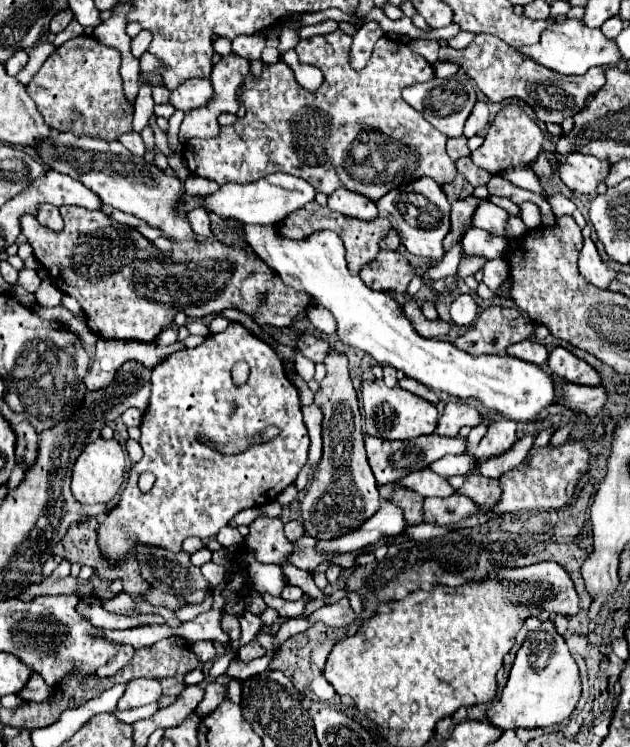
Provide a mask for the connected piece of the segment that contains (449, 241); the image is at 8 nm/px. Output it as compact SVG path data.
M459 198L451 204L451 232L445 238L445 250L453 246L453 242L461 236L463 228L471 228L471 216L479 204L479 198Z

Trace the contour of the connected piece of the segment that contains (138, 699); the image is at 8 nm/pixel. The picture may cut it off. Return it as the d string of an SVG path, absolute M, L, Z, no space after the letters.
M137 678L127 684L125 694L119 698L117 708L119 710L129 710L137 706L145 706L151 702L157 702L161 698L161 684L159 680L153 678Z

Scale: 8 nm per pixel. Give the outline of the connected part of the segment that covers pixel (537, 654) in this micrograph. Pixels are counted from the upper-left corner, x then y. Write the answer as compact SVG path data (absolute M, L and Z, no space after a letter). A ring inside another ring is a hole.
M551 620L529 632L517 652L509 680L501 698L487 710L487 720L499 730L509 728L547 728L563 722L581 696L581 680L575 660L569 654L565 640L555 632Z

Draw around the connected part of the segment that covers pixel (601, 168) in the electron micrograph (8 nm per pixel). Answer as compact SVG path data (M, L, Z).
M573 152L557 158L557 170L565 186L579 194L593 194L599 182L605 182L611 164L595 156Z

